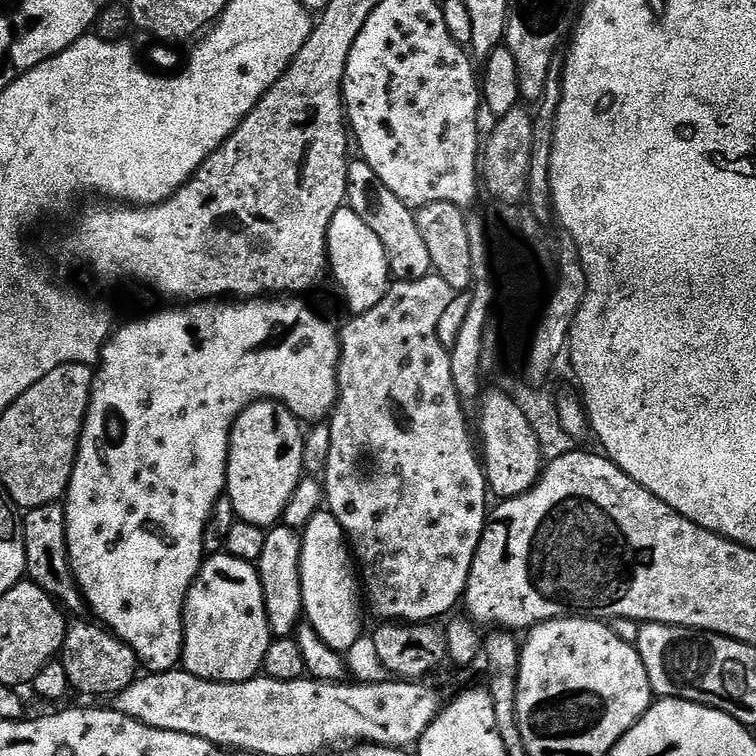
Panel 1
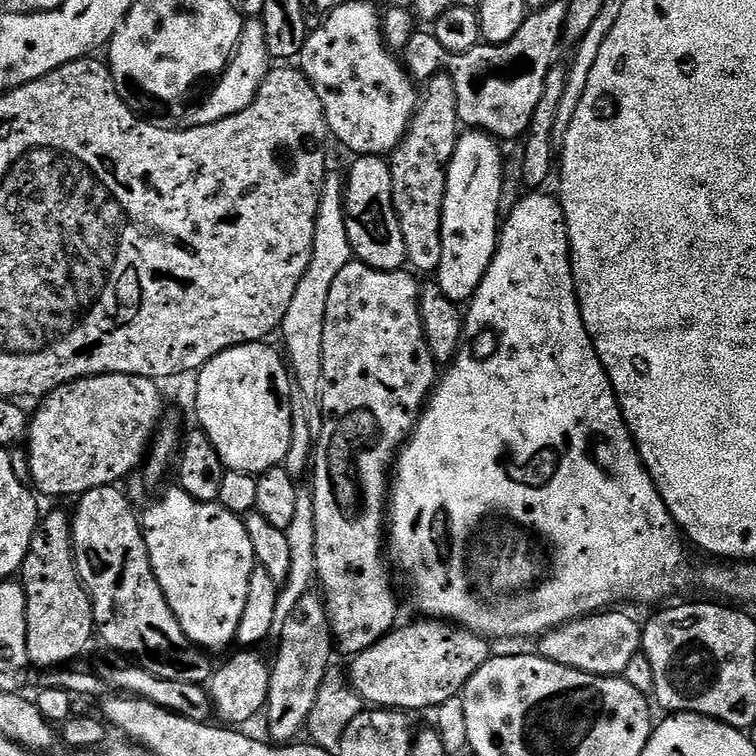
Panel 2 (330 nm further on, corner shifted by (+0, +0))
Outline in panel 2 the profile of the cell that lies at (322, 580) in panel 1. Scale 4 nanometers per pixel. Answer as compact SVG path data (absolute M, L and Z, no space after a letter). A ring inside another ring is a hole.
M309 594L294 606L290 618L278 629L280 645L276 648L276 661L271 661L270 694L268 695L268 736L273 745L291 744L299 732L305 731L311 711L314 710L322 678L333 663L334 641L332 627L328 625L328 612L319 595Z

